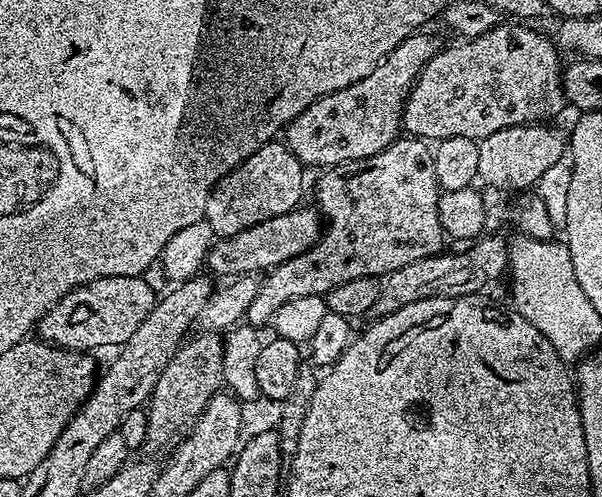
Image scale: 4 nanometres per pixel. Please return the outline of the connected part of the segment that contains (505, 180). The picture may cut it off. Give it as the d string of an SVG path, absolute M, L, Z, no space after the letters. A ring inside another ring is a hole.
M548 123L506 127L494 135L481 137L478 151L478 178L492 189L505 189L508 195L531 190L555 167L566 153L566 137Z

